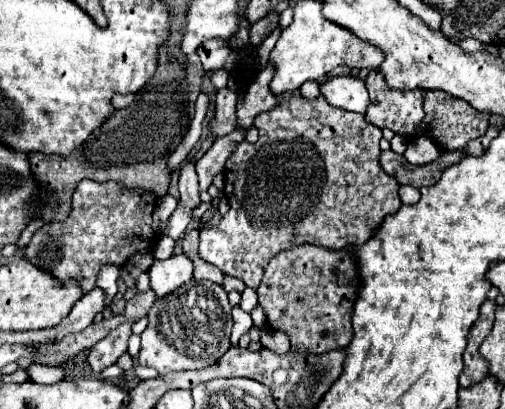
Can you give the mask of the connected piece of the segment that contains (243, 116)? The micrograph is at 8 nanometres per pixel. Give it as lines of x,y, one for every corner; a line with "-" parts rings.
268,62
266,68
254,76
246,94
240,98
240,102
238,102
240,126
244,126
244,128
252,126
256,114
260,114
264,110
272,110
276,106
278,98
276,98
276,94
272,94
272,90
268,90
268,82
272,80
272,72
276,72
276,68
272,68
272,62

